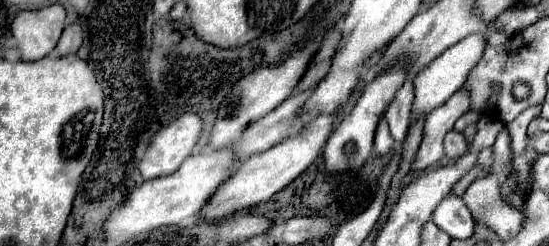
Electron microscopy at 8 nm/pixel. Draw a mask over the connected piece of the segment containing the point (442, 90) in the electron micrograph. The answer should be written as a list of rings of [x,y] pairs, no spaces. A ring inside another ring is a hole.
[[[474,33],[466,39],[462,39],[460,43],[456,43],[454,47],[446,49],[440,57],[436,57],[436,61],[432,61],[428,67],[424,67],[420,71],[420,75],[414,81],[416,99],[414,99],[414,107],[412,107],[412,121],[418,115],[426,117],[430,113],[430,109],[440,107],[444,101],[448,101],[448,97],[452,97],[462,87],[462,83],[466,81],[466,75],[470,73],[470,69],[480,61],[482,51],[484,51],[484,43],[486,43],[486,39],[478,33]]]

